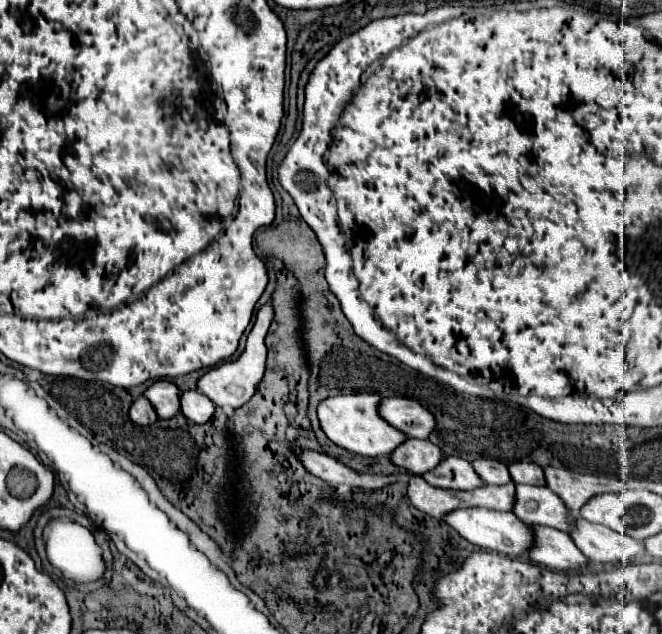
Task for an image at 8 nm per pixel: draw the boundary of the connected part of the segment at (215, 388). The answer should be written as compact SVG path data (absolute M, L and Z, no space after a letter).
M271 302L263 304L257 312L257 320L255 320L255 326L247 338L247 350L233 362L225 362L225 364L219 364L215 368L211 368L207 374L203 374L203 378L199 380L199 390L219 408L225 408L225 406L231 406L231 408L239 408L243 406L245 402L249 402L259 386L259 382L263 380L263 374L265 374L265 358L267 358L267 348L265 348L265 336L267 336L267 330L271 326L271 318L273 318L273 306Z

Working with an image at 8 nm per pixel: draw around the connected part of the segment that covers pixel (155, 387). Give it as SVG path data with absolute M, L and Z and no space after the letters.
M169 380L153 382L147 388L145 396L155 406L159 418L173 418L179 412L179 388Z

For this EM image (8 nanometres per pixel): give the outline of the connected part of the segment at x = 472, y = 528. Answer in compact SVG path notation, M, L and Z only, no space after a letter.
M465 508L465 510L455 510L455 514L453 512L447 514L445 522L451 528L455 528L467 542L481 548L491 548L505 556L523 556L529 550L529 546L535 544L531 526L521 522L511 512L497 512L497 510L487 510L487 508Z

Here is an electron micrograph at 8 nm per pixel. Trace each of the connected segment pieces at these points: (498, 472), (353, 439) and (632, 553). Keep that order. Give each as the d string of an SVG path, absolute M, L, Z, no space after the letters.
M479 458L473 462L475 472L481 476L481 480L485 480L487 484L511 484L511 474L507 470L507 466L503 462L495 462L493 458Z
M349 394L349 396L327 398L317 408L321 428L333 444L353 454L371 458L391 454L397 446L401 446L407 440L407 434L403 436L401 430L379 418L379 402L381 402L379 394Z
M579 518L575 522L575 532L571 538L579 546L579 550L597 564L629 564L645 554L645 548L639 540L613 532L607 526L587 522Z

